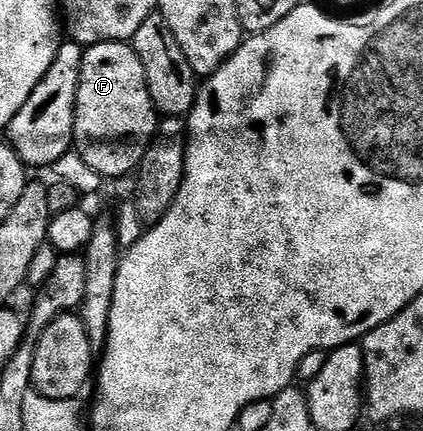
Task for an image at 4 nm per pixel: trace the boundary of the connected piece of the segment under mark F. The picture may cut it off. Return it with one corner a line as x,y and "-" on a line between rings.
130,42
85,47
78,94
74,97
73,149
103,180
133,175
158,132
160,115
148,92
144,64

